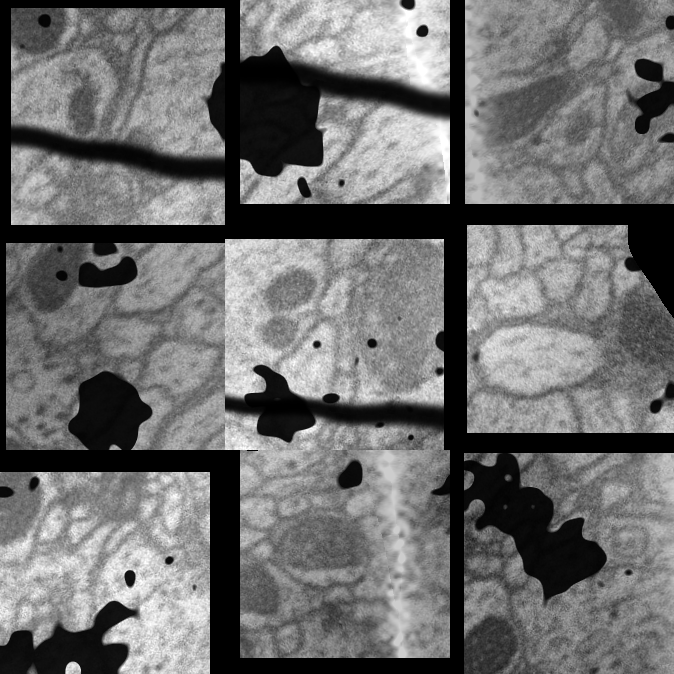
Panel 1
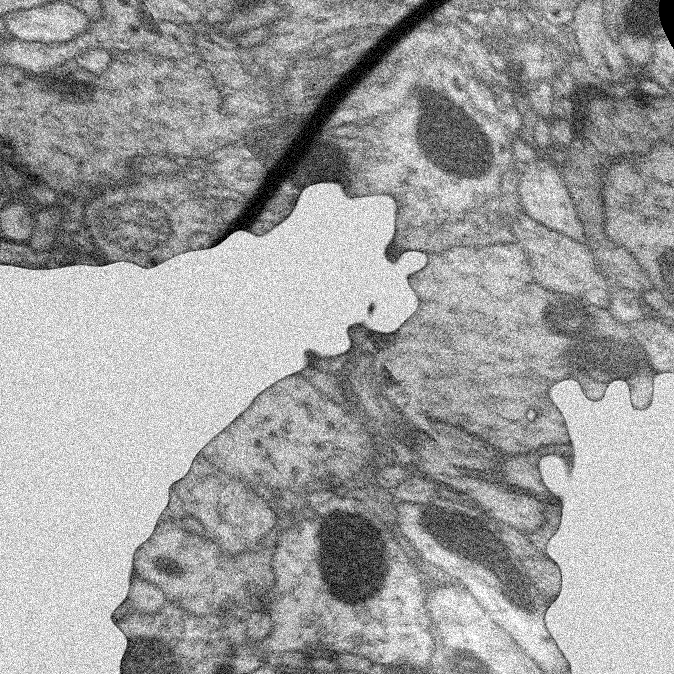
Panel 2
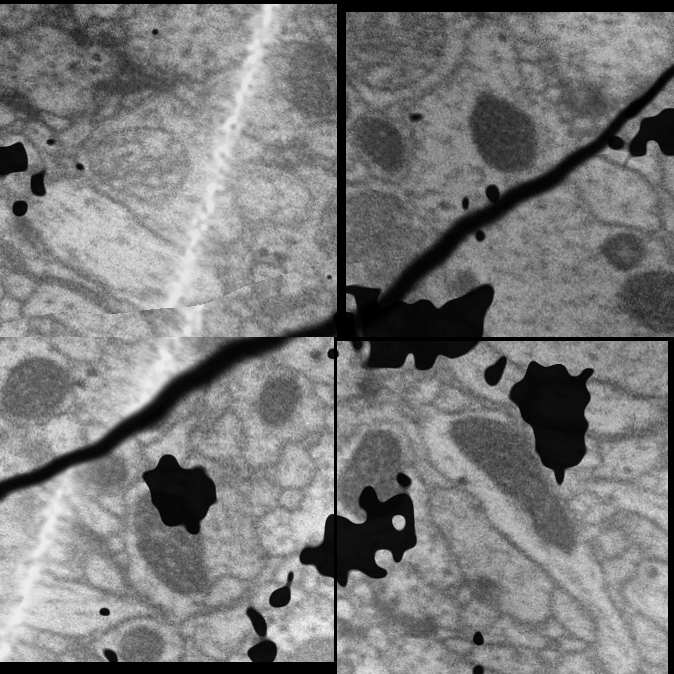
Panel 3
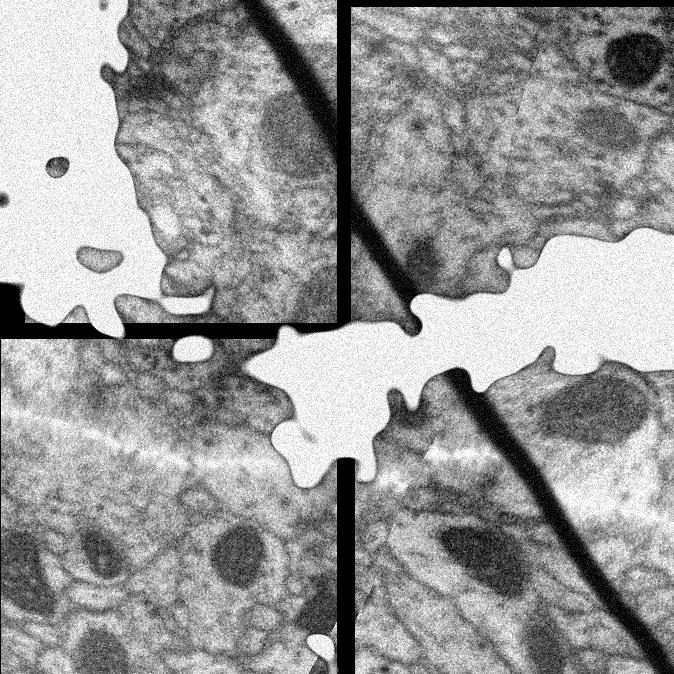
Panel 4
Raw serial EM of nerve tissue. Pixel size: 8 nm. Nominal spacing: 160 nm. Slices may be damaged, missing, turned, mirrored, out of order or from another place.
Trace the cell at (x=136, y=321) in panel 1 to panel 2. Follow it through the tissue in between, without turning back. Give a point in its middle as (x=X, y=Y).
(x=547, y=577)

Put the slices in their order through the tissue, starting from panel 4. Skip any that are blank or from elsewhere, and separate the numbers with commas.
4, 3, 2, 1

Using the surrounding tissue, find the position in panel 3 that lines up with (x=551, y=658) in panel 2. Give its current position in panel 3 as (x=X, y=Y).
(x=567, y=564)

